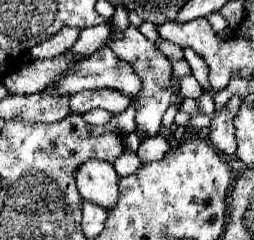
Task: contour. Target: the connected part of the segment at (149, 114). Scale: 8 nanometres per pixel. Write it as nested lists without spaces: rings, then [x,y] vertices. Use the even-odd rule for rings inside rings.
[[[133,25],[119,36],[115,37],[108,45],[118,58],[124,58],[124,62],[128,62],[138,78],[142,80],[142,90],[138,94],[138,110],[136,110],[136,124],[148,134],[148,136],[156,136],[158,128],[162,124],[162,116],[166,112],[166,108],[170,106],[170,98],[172,98],[172,84],[170,84],[170,62],[156,52],[154,44],[150,40],[146,40],[144,35]]]

